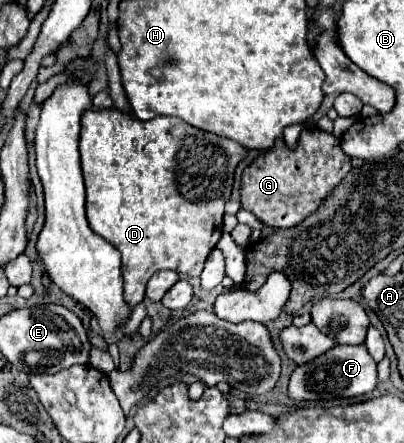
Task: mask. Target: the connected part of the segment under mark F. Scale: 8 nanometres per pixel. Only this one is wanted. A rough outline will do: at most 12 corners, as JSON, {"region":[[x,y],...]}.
{"region":[[337,344],[295,368],[293,400],[335,400],[377,386],[365,344]]}

